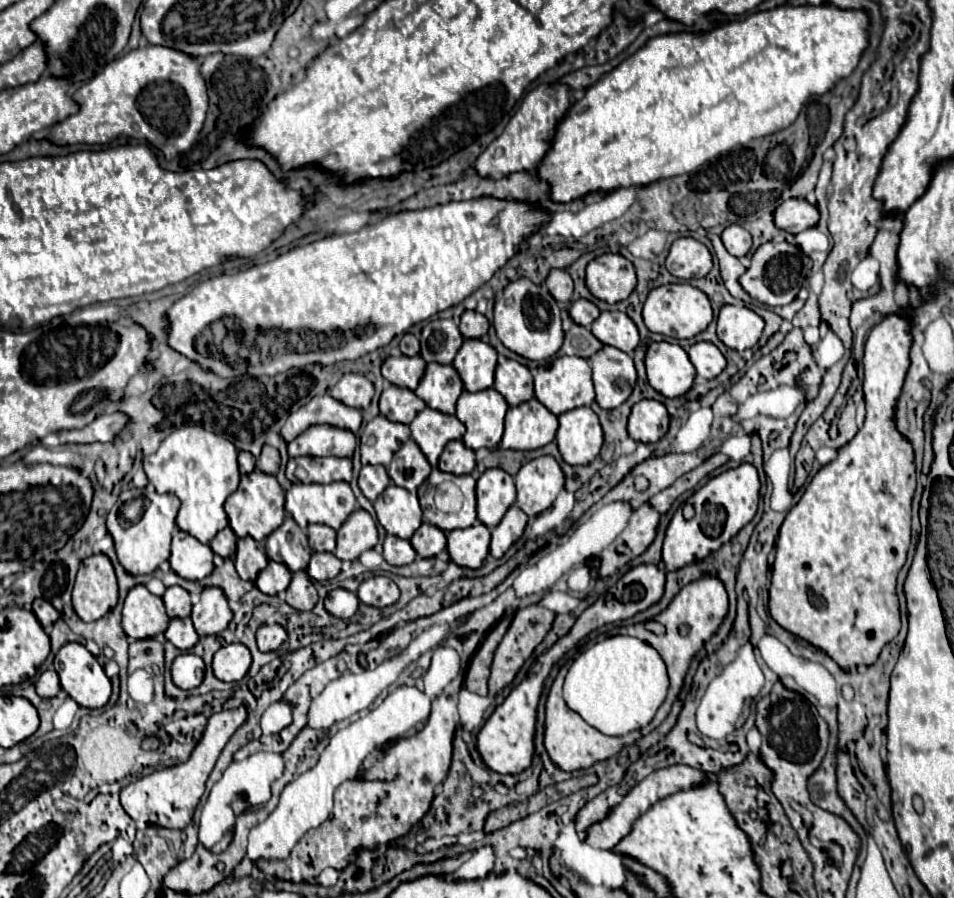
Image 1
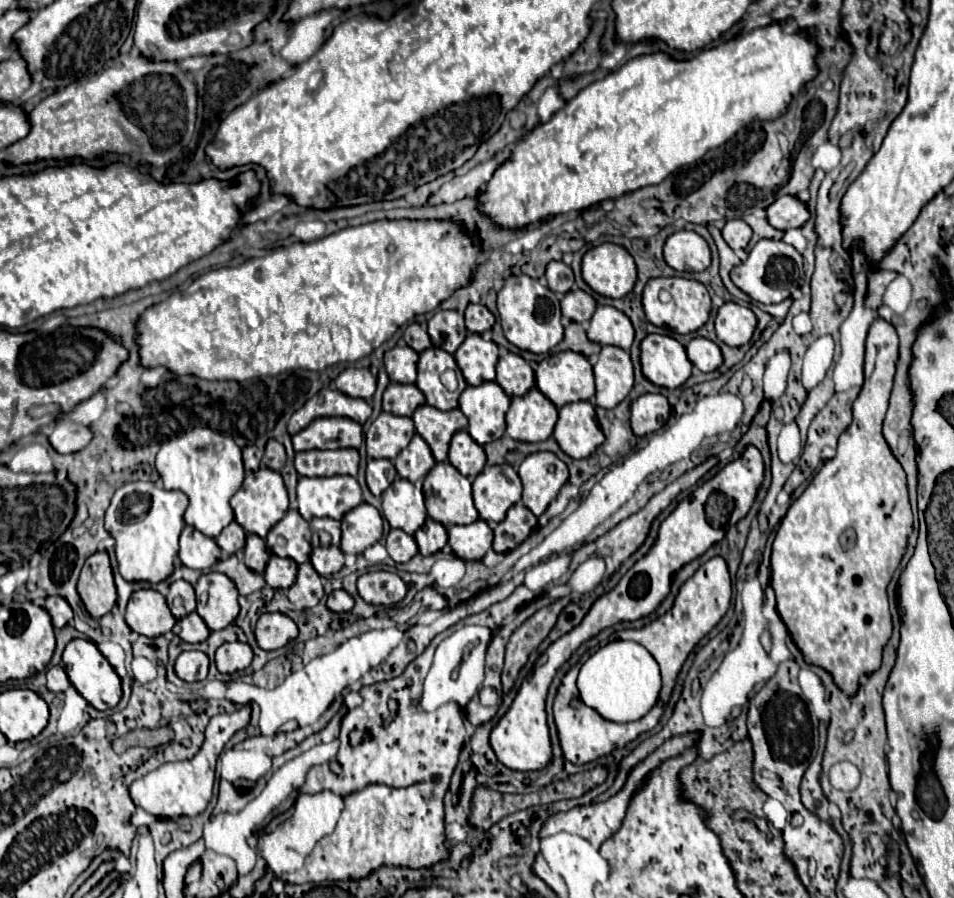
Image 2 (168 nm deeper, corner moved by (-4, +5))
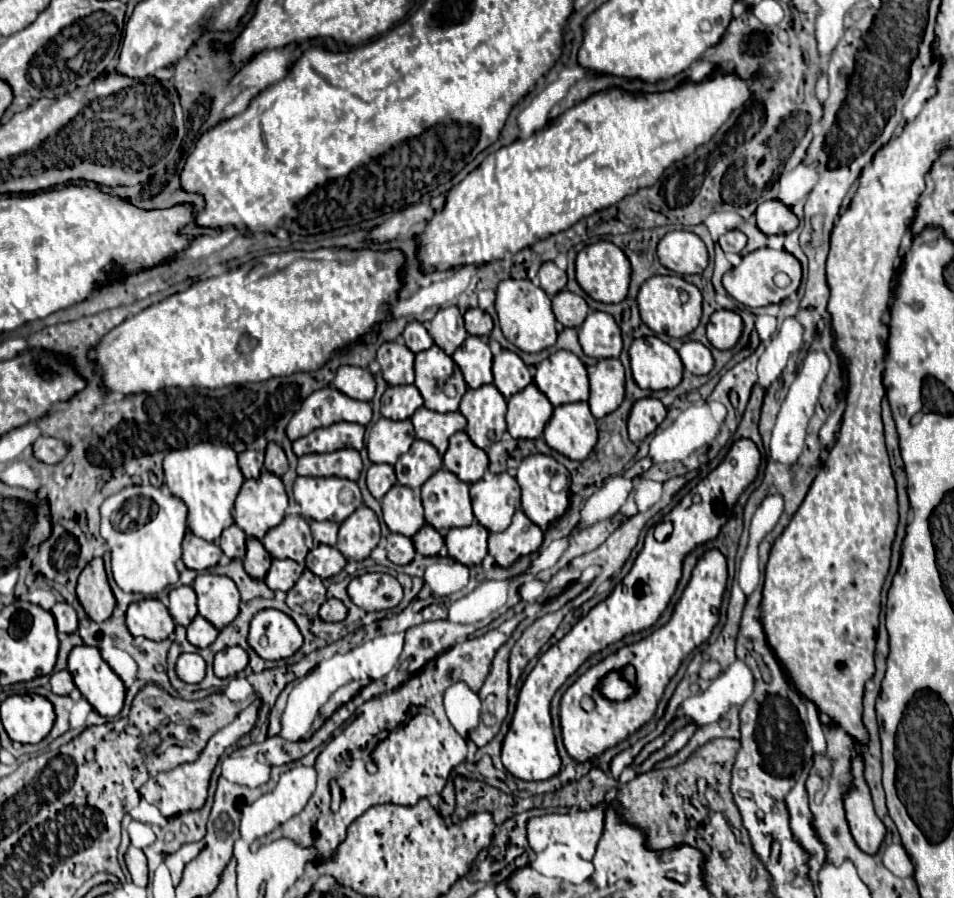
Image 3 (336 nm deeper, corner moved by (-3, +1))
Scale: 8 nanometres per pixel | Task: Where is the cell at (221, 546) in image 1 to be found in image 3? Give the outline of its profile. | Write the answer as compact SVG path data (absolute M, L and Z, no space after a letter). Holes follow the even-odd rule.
M232 524L230 528L226 528L222 532L218 546L222 548L222 552L228 558L244 558L244 554L246 554L244 542L246 542L246 534L236 524Z

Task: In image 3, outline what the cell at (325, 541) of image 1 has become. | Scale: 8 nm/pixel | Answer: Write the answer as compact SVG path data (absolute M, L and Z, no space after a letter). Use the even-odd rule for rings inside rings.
M310 522L312 528L312 536L314 536L314 544L328 544L334 546L336 544L336 536L338 536L338 524L336 522Z

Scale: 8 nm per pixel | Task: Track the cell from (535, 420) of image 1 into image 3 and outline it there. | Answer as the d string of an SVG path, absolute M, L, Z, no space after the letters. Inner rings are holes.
M536 384L526 386L522 392L514 394L508 400L508 432L512 438L536 440L542 438L548 420L552 418L554 406L550 400L536 388Z

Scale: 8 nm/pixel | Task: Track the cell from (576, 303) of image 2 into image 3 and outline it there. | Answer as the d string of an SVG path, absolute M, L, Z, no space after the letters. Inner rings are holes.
M562 290L552 298L552 310L556 320L566 328L580 328L588 316L586 300L570 290Z

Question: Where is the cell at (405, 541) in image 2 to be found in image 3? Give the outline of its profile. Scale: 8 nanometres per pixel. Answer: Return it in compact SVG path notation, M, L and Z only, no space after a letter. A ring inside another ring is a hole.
M388 534L386 552L388 552L388 560L398 564L398 566L410 564L414 560L414 556L416 556L412 540L406 538L406 536L400 536L400 534Z

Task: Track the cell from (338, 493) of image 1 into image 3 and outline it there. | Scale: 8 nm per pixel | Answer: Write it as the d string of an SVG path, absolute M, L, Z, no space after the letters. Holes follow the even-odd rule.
M298 476L294 482L294 498L306 520L330 520L336 524L342 524L358 506L362 506L358 484L336 476Z

